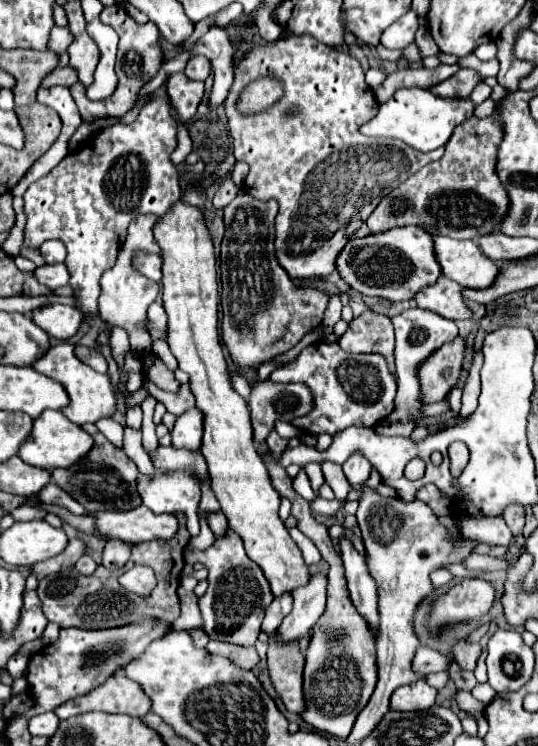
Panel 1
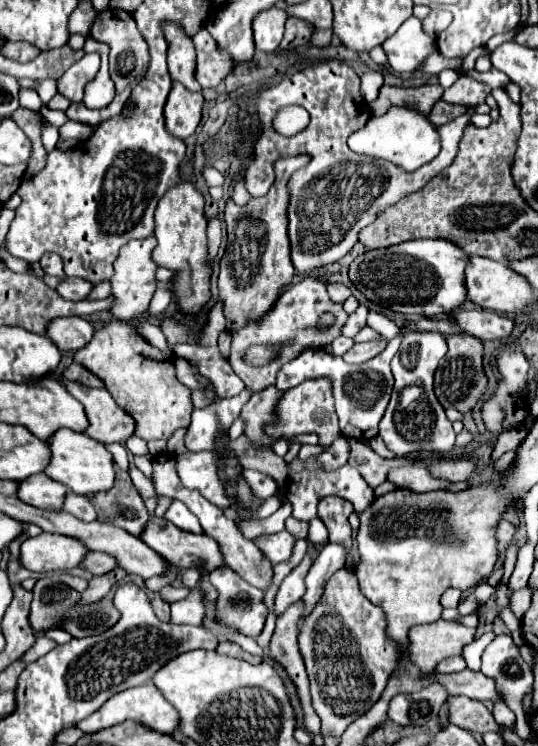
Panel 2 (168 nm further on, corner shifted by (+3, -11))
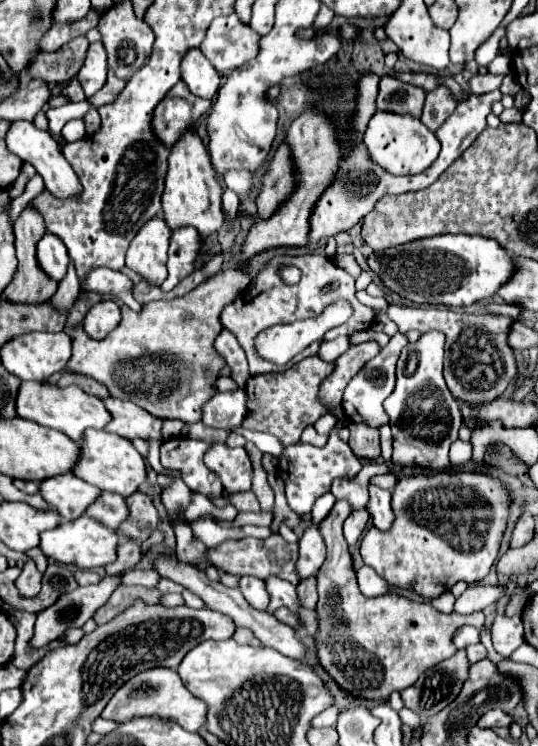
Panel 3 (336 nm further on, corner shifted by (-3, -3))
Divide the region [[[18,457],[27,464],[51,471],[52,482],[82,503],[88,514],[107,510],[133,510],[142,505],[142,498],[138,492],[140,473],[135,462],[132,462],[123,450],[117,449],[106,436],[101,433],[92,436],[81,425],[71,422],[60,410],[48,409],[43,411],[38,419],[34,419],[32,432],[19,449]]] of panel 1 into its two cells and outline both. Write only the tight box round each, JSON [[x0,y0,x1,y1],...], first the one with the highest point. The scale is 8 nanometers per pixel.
[[18,410,94,471],[51,433,142,514]]

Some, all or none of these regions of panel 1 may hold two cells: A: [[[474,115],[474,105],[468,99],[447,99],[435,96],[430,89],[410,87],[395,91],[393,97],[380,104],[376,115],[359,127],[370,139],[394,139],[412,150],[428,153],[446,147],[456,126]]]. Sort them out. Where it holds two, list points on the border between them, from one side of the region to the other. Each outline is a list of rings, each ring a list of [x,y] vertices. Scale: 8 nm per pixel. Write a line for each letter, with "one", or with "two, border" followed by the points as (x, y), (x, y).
A: one

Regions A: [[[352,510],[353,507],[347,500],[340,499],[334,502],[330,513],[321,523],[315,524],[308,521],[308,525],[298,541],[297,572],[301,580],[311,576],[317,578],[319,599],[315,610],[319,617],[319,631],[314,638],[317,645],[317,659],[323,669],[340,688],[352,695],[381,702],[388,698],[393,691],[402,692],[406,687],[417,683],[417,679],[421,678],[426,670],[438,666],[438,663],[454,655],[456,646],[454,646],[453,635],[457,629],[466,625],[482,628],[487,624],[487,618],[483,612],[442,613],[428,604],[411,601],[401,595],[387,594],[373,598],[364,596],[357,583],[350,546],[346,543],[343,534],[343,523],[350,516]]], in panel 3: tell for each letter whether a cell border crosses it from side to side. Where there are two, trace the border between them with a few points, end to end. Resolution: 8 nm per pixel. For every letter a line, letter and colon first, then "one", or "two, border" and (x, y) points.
A: two, border (319, 524), (319, 531), (326, 547), (326, 553), (316, 575)

